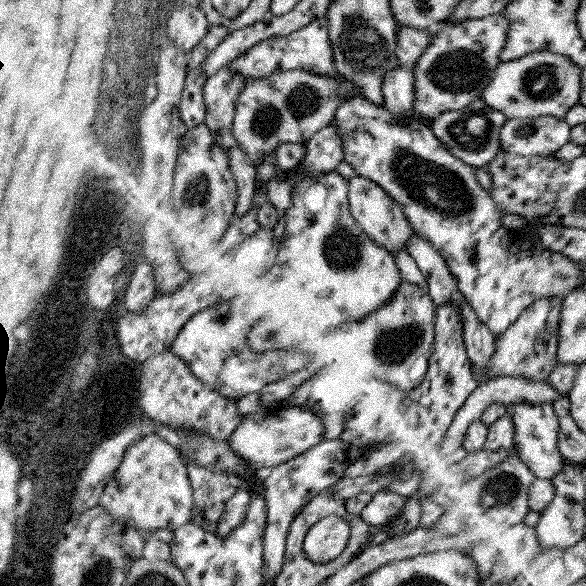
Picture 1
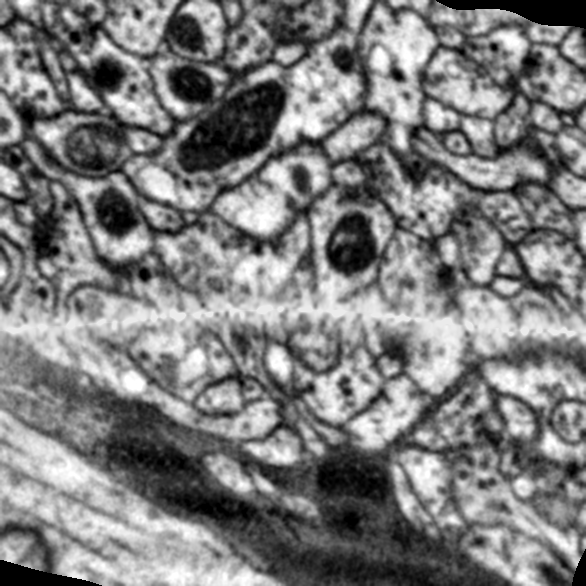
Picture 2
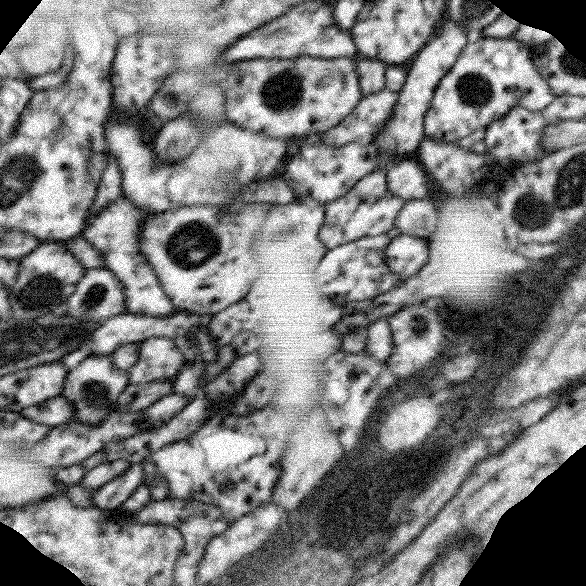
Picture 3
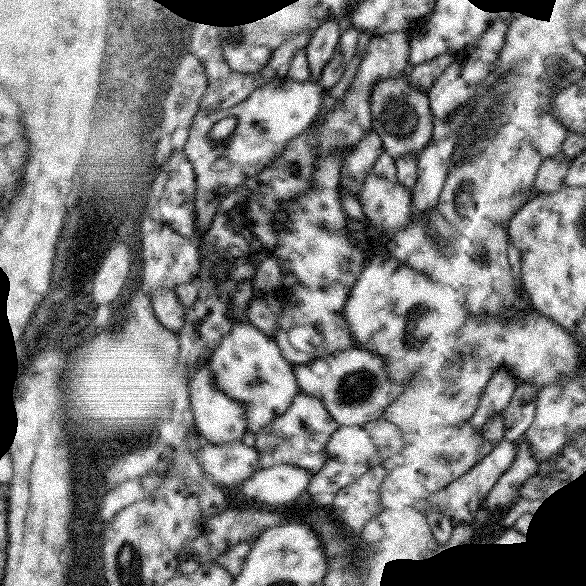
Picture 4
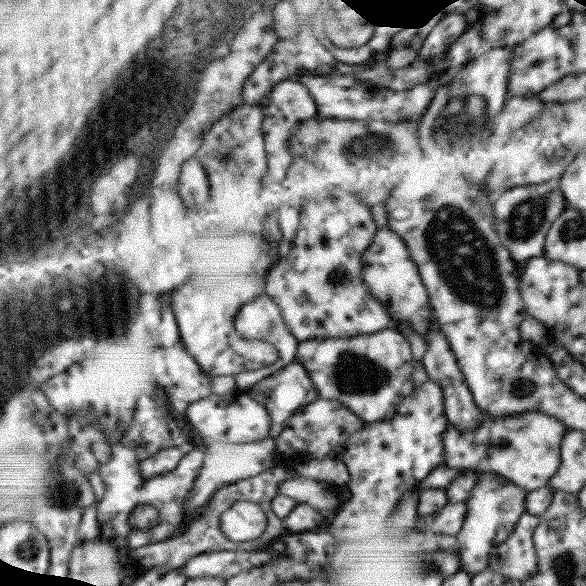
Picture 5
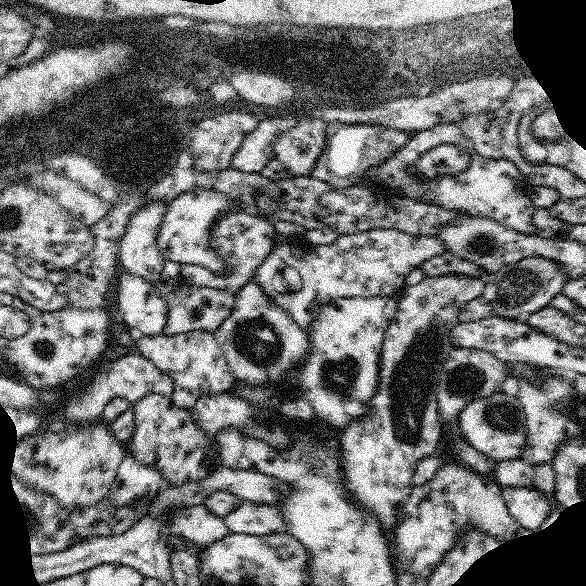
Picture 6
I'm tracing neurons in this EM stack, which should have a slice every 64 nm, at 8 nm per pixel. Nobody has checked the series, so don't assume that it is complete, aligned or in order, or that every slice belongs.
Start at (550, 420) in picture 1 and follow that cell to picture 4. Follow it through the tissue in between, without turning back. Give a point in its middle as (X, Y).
(565, 412)

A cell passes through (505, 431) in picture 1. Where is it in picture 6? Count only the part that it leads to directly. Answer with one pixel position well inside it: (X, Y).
(204, 531)

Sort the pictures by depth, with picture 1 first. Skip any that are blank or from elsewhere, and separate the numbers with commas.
1, 5, 2, 6, 4, 3

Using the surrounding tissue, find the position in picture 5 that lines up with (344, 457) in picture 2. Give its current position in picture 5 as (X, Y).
(136, 309)

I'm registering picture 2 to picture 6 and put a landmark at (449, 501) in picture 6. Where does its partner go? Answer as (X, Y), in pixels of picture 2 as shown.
(286, 18)

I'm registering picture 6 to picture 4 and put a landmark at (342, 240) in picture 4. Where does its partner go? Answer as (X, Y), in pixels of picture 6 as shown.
(384, 273)

